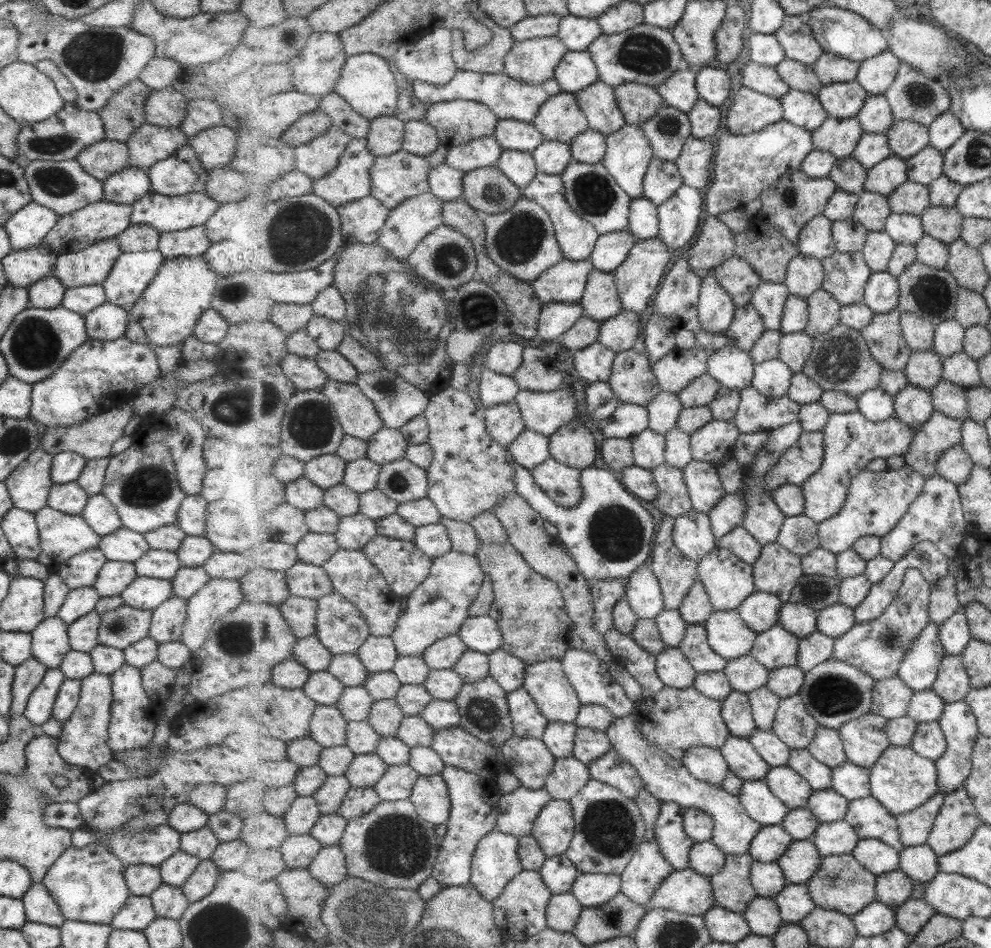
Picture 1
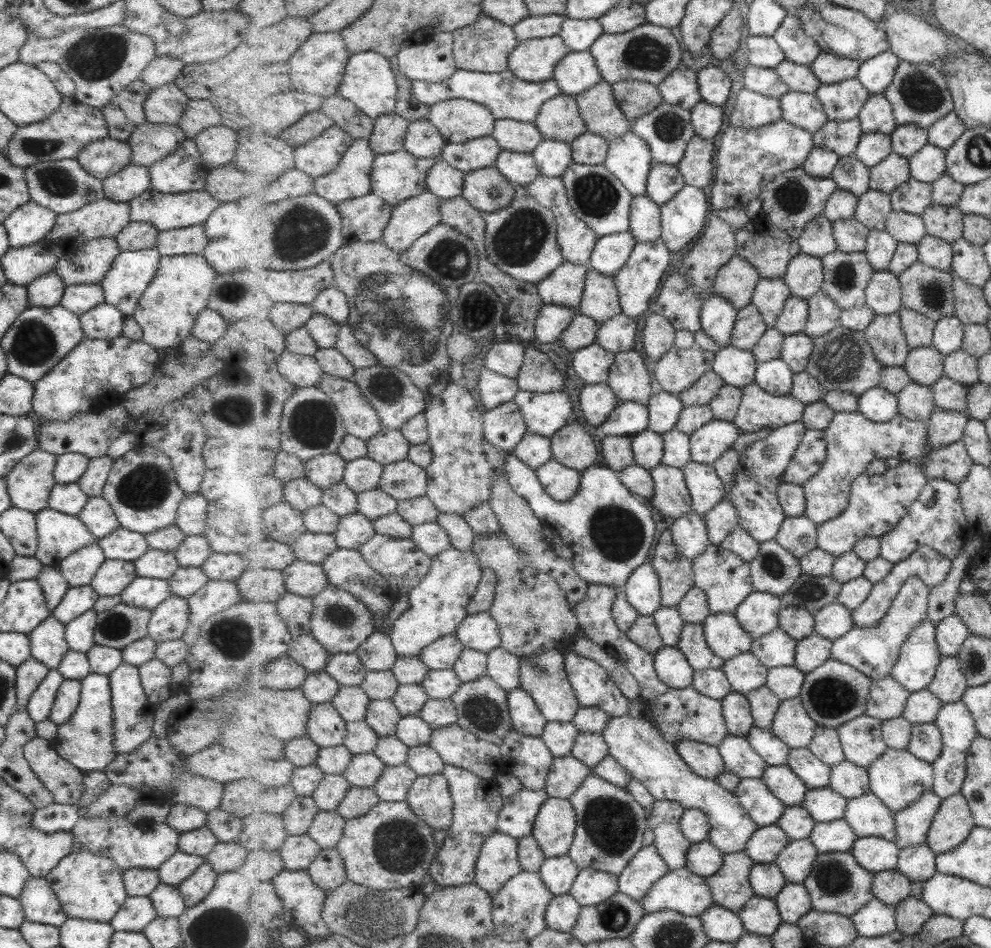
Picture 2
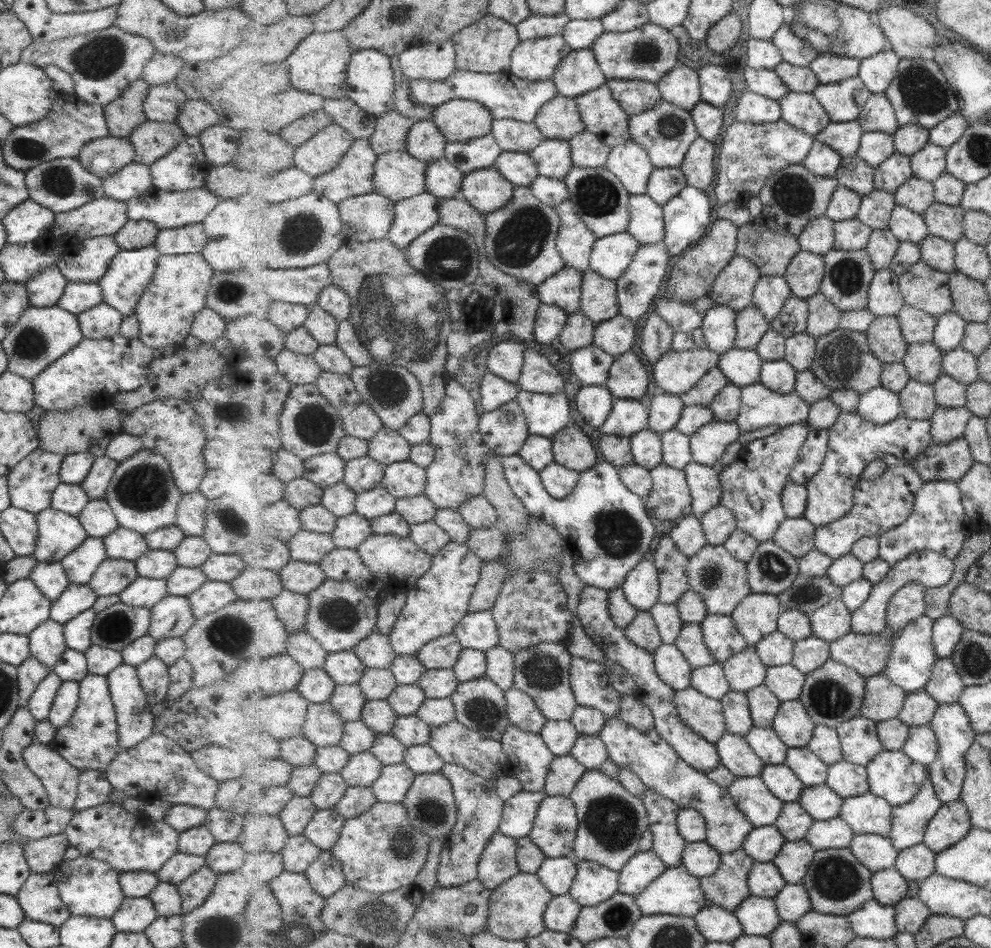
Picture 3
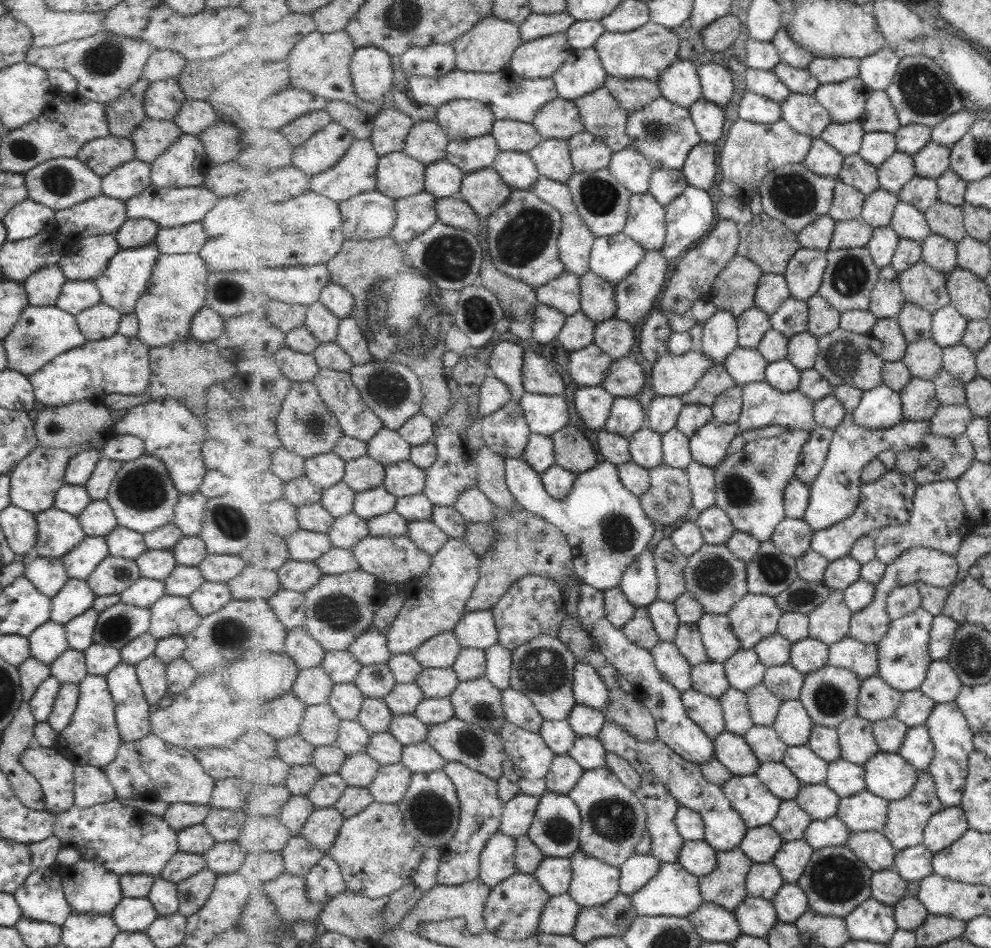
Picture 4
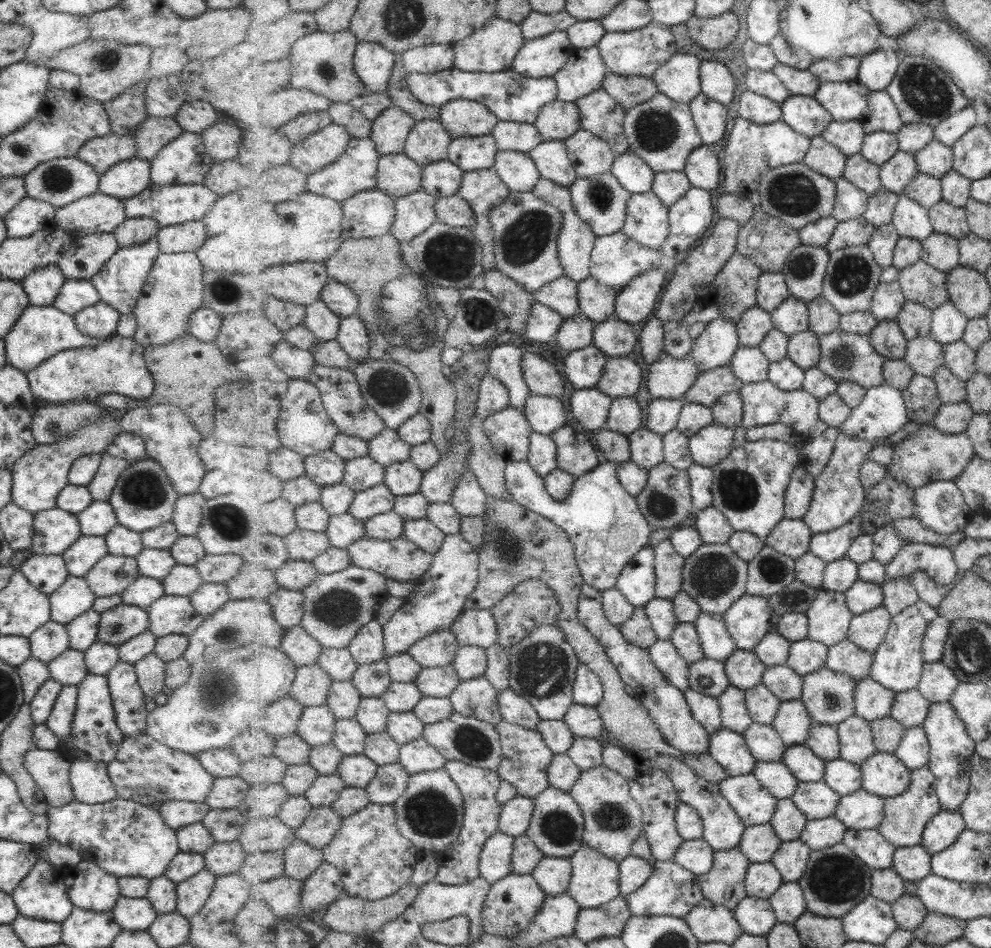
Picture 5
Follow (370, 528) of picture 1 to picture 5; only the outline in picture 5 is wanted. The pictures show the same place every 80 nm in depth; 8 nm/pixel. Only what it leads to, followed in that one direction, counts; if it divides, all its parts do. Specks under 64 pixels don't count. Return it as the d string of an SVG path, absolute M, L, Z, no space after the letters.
M349 512L331 515L326 534L333 547L346 549L366 537L366 523Z

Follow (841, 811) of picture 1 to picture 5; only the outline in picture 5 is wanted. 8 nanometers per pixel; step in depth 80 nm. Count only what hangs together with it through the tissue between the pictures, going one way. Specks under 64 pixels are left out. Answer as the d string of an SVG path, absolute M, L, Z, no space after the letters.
M823 780L798 784L795 795L791 798L795 805L813 820L833 817L837 812L841 796Z

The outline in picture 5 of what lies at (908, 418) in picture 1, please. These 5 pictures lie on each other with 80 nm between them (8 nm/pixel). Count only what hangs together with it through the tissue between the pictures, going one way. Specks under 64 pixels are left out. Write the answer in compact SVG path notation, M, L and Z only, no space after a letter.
M916 374L910 386L903 391L910 420L920 425L931 425L943 403L934 377Z

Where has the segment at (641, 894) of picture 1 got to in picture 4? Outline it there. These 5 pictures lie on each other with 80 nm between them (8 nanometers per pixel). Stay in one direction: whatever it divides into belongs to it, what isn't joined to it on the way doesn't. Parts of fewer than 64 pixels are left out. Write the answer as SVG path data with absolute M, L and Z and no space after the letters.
M651 852L631 855L631 858L621 868L620 892L626 895L639 892L641 888L659 874L661 864Z

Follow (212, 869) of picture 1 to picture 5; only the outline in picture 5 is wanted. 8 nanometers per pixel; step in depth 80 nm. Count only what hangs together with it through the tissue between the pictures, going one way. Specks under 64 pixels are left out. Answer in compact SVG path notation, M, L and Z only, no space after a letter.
M207 870L197 872L191 878L176 883L176 912L186 919L201 910L216 877Z

